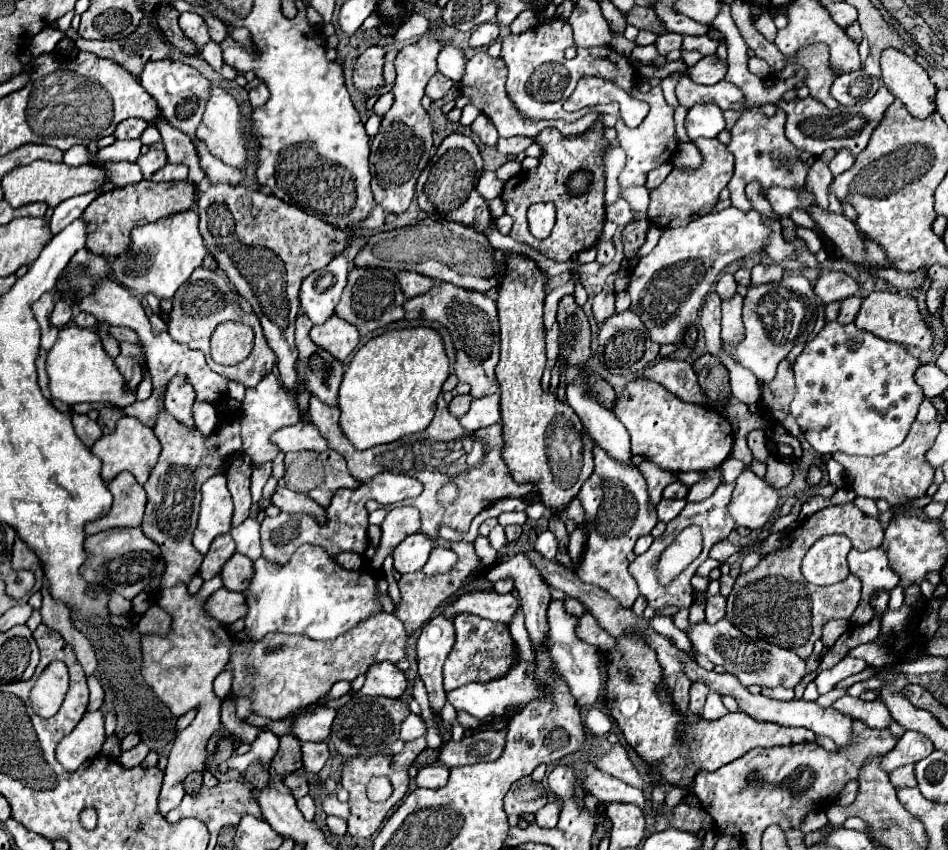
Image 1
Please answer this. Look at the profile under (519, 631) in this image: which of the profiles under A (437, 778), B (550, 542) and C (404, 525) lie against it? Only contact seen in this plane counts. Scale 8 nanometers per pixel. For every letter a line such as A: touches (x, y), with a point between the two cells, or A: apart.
A: apart
B: apart
C: apart

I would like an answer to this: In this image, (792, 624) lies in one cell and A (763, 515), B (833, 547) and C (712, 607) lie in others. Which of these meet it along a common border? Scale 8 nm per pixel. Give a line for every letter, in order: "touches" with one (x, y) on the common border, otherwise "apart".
A: apart
B: touches (809, 549)
C: touches (726, 607)

